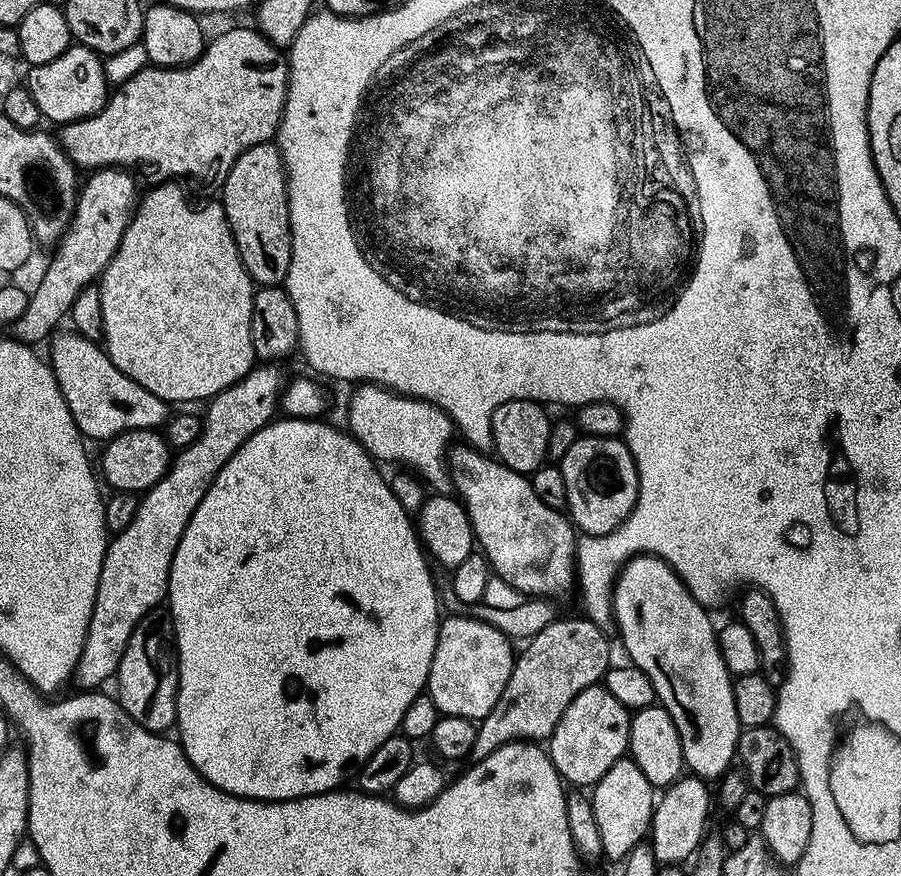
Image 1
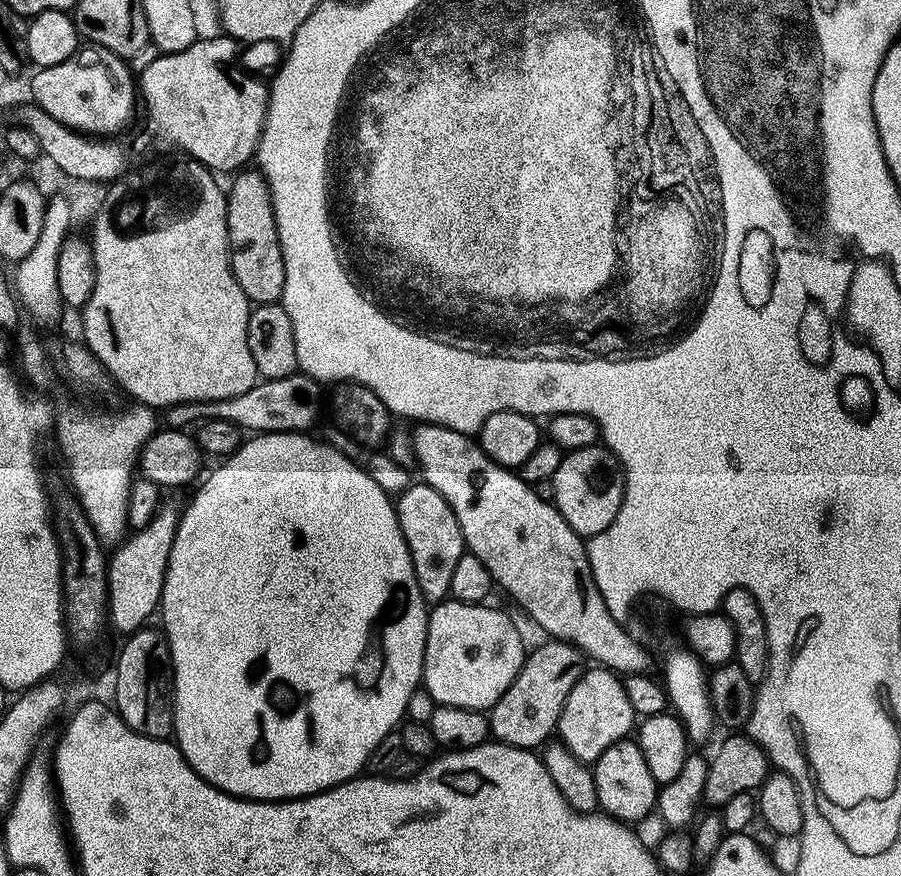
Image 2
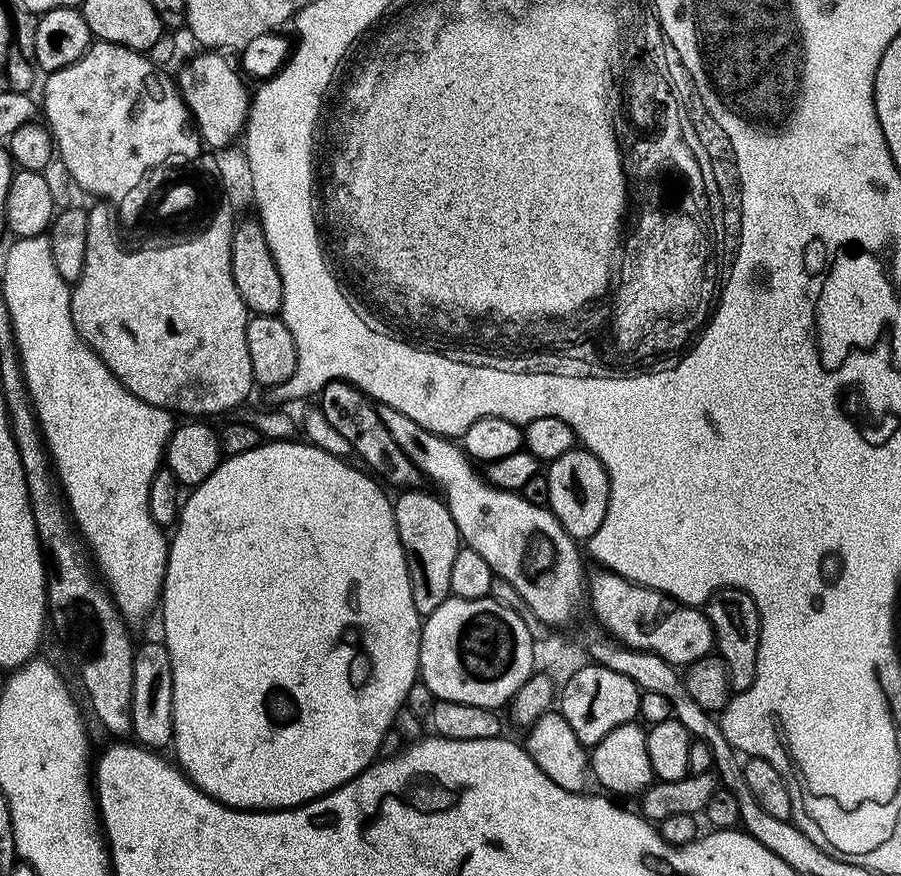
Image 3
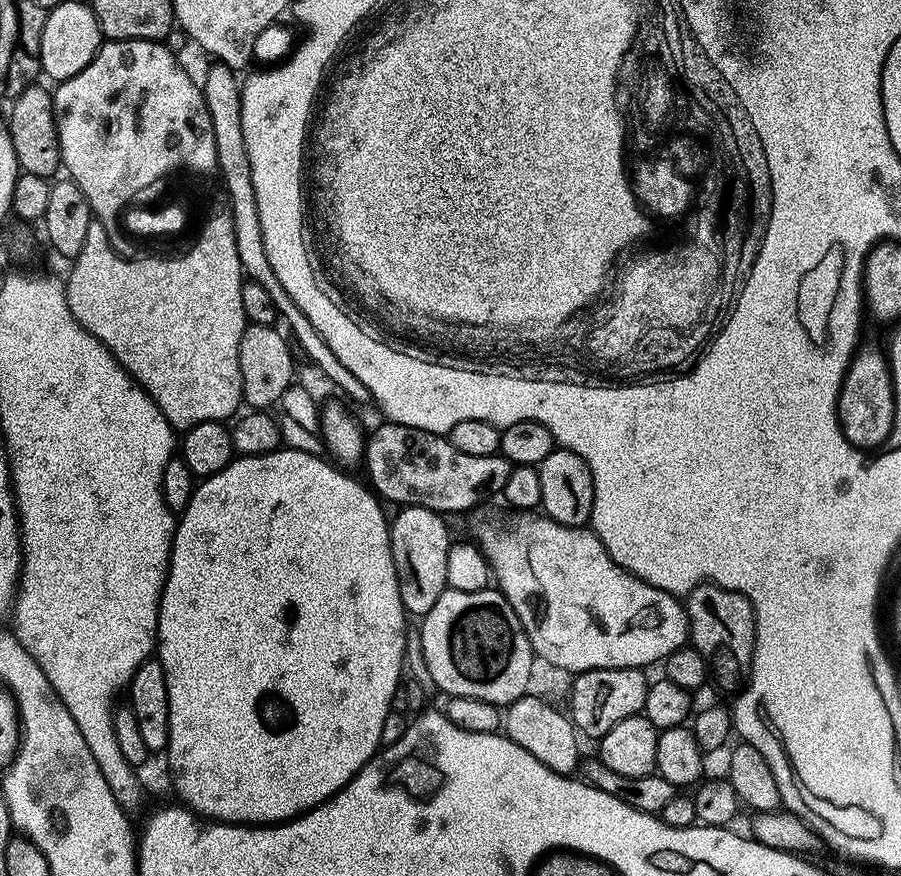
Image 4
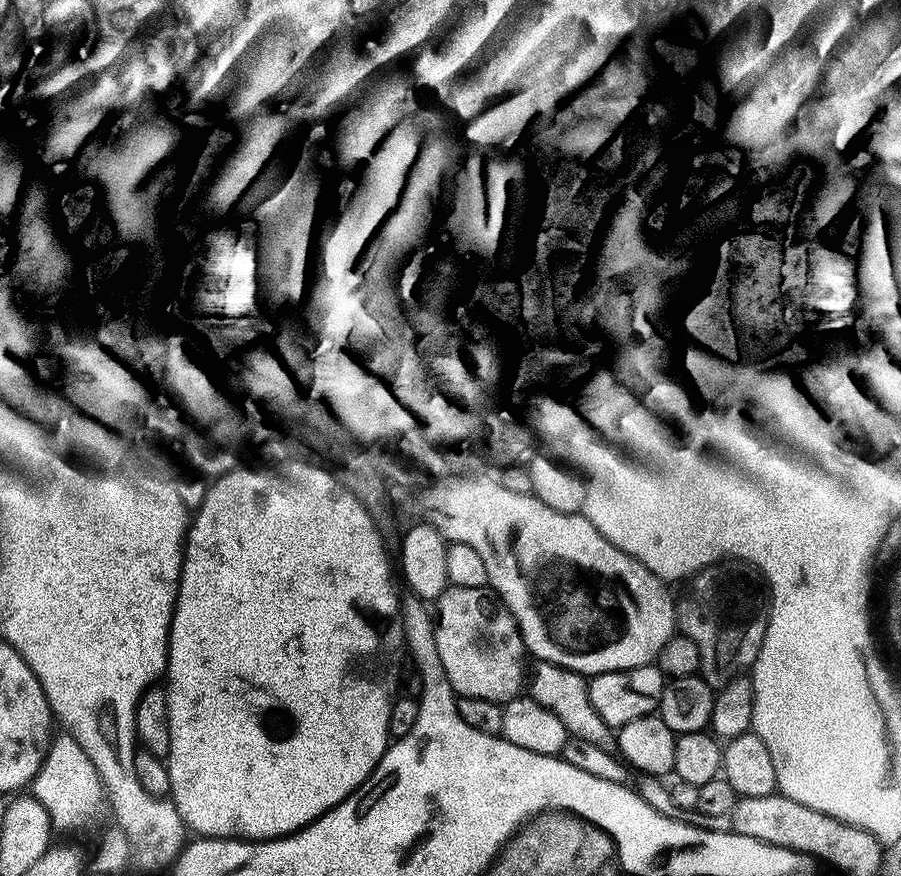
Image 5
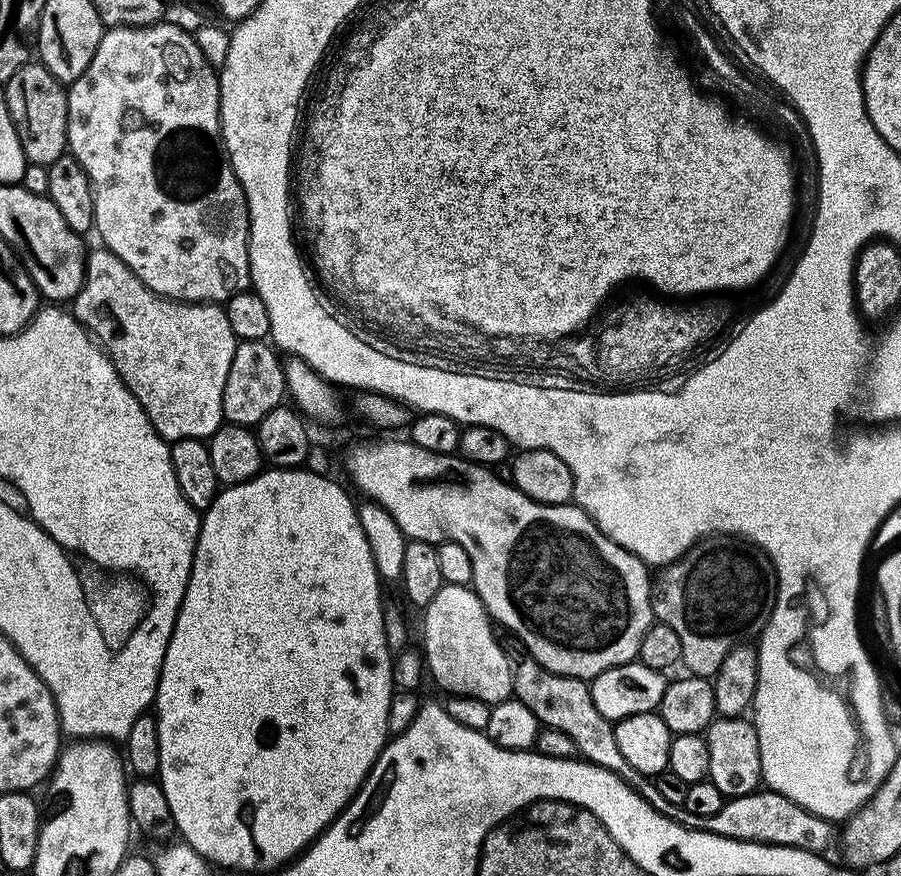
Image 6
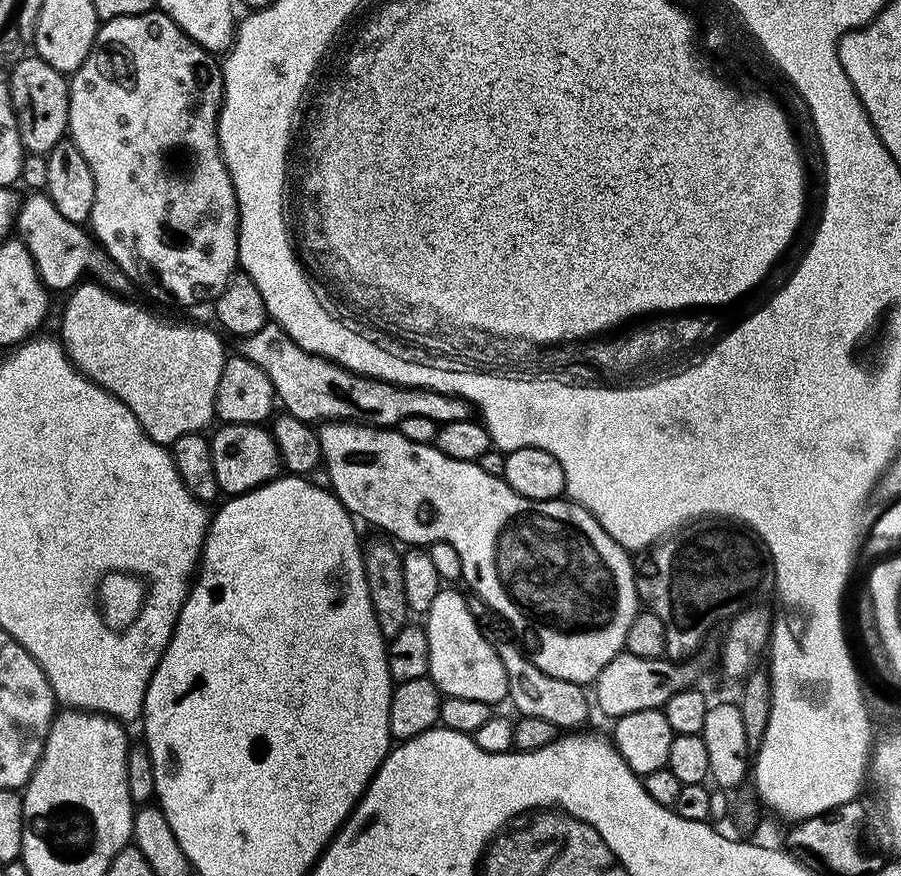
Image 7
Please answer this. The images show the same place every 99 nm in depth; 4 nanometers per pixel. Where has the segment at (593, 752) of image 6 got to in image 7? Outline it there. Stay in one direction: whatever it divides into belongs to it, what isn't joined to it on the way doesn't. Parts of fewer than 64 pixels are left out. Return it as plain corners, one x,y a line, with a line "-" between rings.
497,639
494,647
506,672
509,703
518,710
517,713
544,718
548,722
554,722
556,727
562,730
576,730
583,727
588,718
588,704
590,708
589,697
587,700
584,694
585,689
579,684
546,674
538,666
534,666
532,660
514,642
513,644

